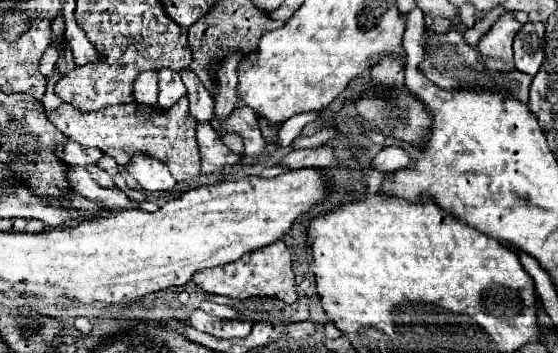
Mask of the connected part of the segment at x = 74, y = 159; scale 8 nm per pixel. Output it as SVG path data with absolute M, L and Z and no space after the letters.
M68 142L62 148L56 148L56 154L70 166L82 166L82 168L90 168L96 166L100 162L100 158L104 156L102 150L98 148L86 148L80 146L78 142Z

